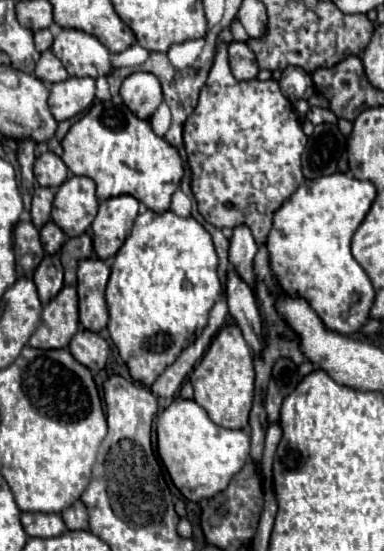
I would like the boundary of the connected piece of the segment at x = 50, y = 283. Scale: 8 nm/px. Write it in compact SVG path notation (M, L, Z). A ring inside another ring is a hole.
M45 256L41 264L35 268L33 282L39 292L39 300L43 306L61 290L63 286L63 268L57 256Z

